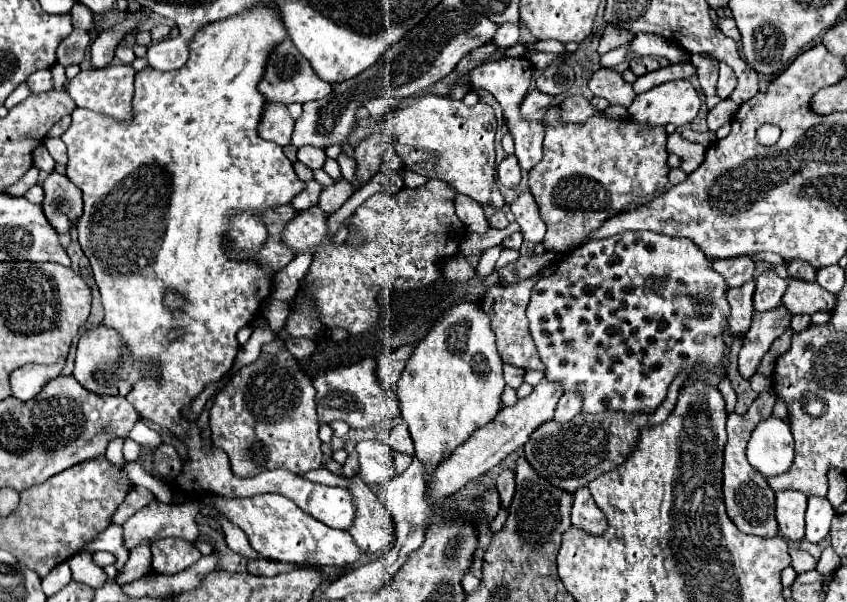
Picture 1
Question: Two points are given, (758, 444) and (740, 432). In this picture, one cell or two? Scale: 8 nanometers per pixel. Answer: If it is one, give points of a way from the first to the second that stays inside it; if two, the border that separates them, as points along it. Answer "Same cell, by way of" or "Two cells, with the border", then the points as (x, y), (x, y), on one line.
Two cells, with the border (767, 479), (756, 469), (753, 469), (753, 466), (747, 461), (746, 448), (755, 427), (761, 421), (765, 421), (766, 418), (772, 416)

